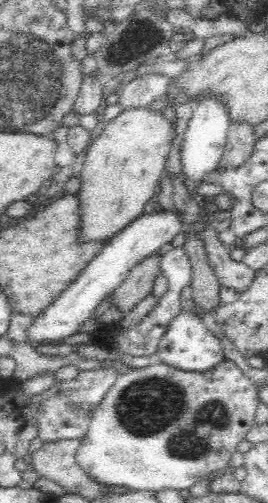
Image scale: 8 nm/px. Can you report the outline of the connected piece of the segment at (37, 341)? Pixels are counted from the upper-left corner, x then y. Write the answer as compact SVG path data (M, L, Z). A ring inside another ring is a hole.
M163 209L152 213L142 214L130 225L126 225L112 241L102 245L100 253L96 255L80 271L80 275L57 295L28 325L25 330L25 343L28 345L60 345L68 337L76 335L80 327L91 320L96 307L110 295L118 285L122 285L128 278L130 271L144 259L151 257L165 243L170 243L182 231L182 216L180 209Z

